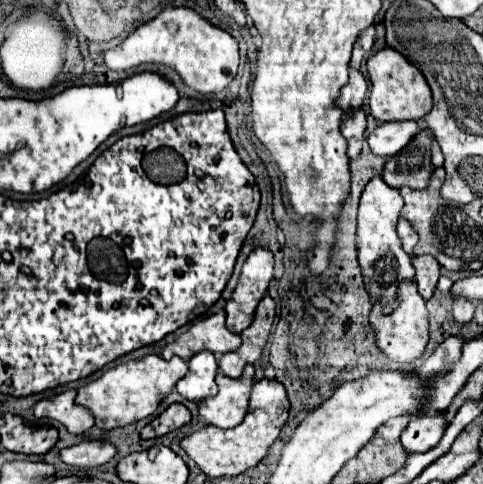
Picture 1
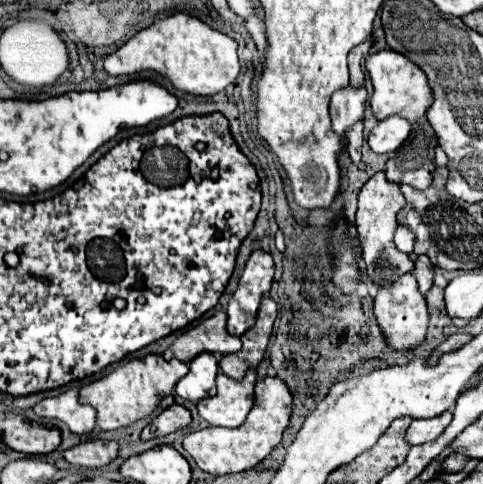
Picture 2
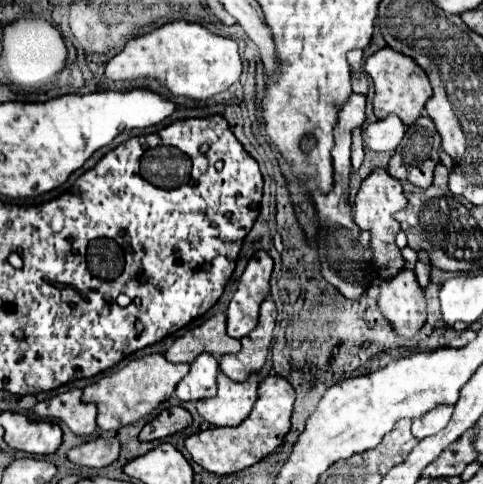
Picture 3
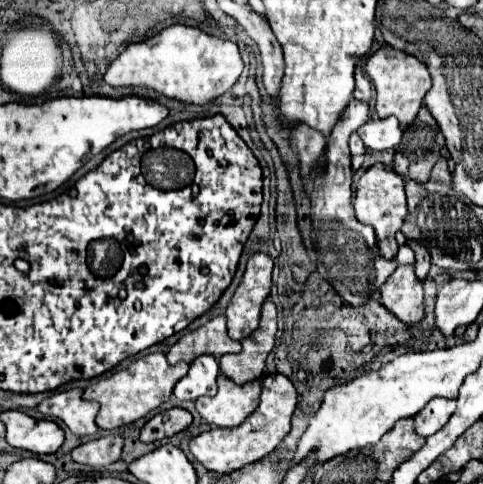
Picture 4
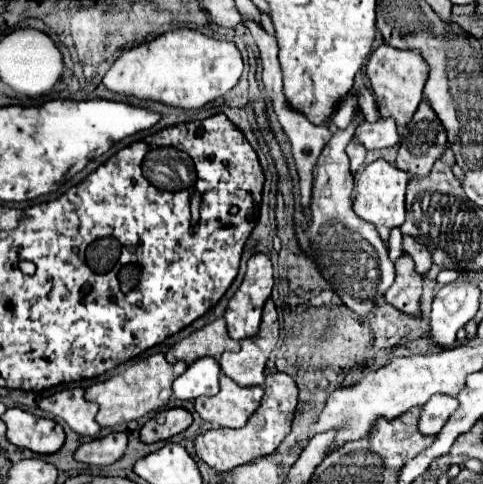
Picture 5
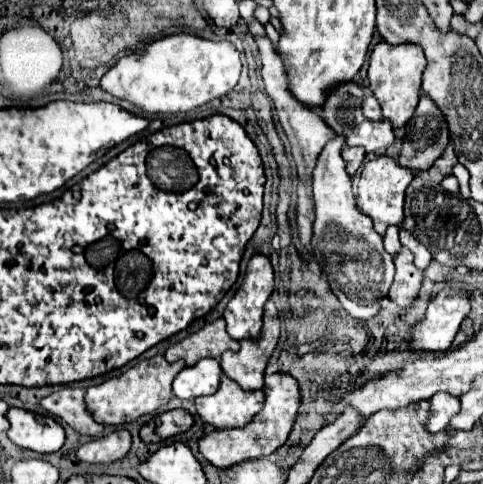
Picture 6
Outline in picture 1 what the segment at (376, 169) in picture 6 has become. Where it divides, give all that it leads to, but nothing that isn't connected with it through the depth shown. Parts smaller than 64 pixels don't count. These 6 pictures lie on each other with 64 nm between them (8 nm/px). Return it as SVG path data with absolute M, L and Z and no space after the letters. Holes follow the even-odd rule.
M376 176L368 182L360 196L360 208L358 208L358 262L364 274L366 290L372 296L372 302L382 302L384 314L390 314L396 310L396 286L402 280L414 278L414 268L410 256L402 250L400 240L396 236L396 222L400 216L400 210L404 206L404 200L400 192L388 184L384 184L382 176Z

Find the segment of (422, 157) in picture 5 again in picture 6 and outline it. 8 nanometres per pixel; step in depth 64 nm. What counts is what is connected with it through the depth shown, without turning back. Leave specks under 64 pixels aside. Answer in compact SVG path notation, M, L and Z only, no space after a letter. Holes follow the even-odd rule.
M424 94L412 120L404 126L404 144L398 164L416 172L428 170L434 160L442 156L448 142L450 132L444 114L440 114L436 102Z

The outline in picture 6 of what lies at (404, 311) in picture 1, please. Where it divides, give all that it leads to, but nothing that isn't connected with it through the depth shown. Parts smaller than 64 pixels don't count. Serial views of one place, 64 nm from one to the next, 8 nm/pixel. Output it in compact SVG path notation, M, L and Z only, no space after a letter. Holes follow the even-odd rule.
M402 248L396 256L394 256L394 264L396 264L396 276L394 282L390 286L388 296L402 308L408 308L410 302L416 298L420 284L422 284L422 274L414 262L412 262L412 252L408 252L408 248Z

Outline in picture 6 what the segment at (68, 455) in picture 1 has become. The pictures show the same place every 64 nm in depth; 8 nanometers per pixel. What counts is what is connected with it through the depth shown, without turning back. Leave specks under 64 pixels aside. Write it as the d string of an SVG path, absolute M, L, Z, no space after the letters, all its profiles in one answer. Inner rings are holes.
M114 430L102 438L86 442L78 448L76 456L84 462L114 462L128 454L132 446L132 434L128 430Z

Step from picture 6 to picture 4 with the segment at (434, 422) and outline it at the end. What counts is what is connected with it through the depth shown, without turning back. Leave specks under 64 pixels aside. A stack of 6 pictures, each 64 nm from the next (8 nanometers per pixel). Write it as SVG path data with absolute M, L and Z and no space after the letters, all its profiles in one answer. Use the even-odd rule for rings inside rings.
M436 398L430 400L428 406L424 408L424 412L416 414L416 432L424 438L436 434L452 416L452 412L456 410L456 400L444 400L444 398Z

